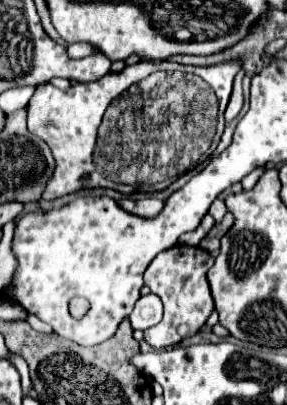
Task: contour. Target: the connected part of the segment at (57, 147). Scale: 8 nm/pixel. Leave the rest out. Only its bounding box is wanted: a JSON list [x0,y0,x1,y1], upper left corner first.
[27,62,169,200]

